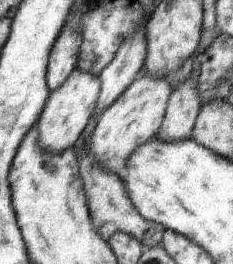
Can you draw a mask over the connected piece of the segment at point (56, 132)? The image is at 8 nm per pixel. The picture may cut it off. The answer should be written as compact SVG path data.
M74 68L65 84L62 84L58 90L49 92L48 102L35 126L37 140L40 141L40 146L46 153L62 153L77 144L96 108L100 89L99 76Z

